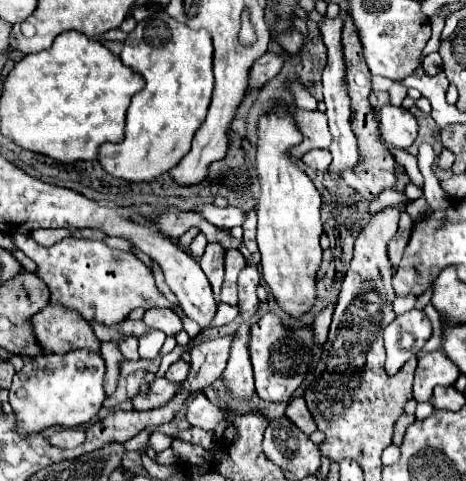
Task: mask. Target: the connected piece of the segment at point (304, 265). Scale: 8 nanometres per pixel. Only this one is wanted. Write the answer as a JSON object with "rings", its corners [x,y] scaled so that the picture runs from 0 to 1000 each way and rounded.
{"rings":[[[590,222],[590,231],[582,231],[577,239],[560,243],[556,252],[556,297],[552,297],[552,356],[556,356],[556,376],[560,376],[560,418],[552,430],[552,451],[556,451],[556,468],[552,468],[552,509],[560,522],[560,568],[564,580],[586,613],[586,622],[594,626],[594,634],[629,663],[646,663],[672,634],[680,622],[680,563],[689,555],[689,509],[685,509],[685,493],[693,484],[689,472],[689,455],[685,455],[685,430],[689,430],[689,405],[676,393],[676,385],[667,380],[667,372],[629,343],[629,335],[620,331],[620,310],[642,301],[650,293],[646,272],[633,264],[629,243],[620,239],[616,222]]]}

